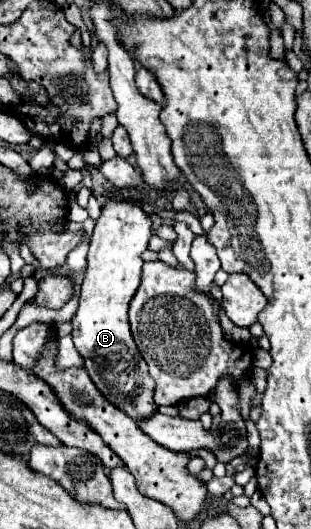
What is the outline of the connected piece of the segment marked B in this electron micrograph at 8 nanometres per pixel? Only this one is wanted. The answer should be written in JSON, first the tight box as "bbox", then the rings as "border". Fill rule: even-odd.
{"bbox":[72,200,158,422],"border":[[[106,200],[102,216],[92,232],[80,306],[72,318],[74,344],[84,358],[86,372],[102,396],[116,408],[124,410],[134,422],[140,422],[158,410],[154,402],[156,382],[150,378],[142,354],[138,354],[128,324],[128,304],[140,284],[140,254],[148,248],[148,240],[152,236],[150,224],[150,216],[138,206],[136,200]]]}

